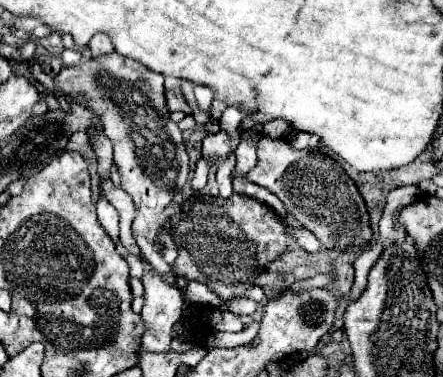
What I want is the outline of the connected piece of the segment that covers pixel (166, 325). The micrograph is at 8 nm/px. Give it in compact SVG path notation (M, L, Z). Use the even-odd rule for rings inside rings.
M146 261L144 267L144 307L140 315L146 331L142 335L142 347L146 351L172 351L172 327L182 319L184 299L176 287L160 281Z

